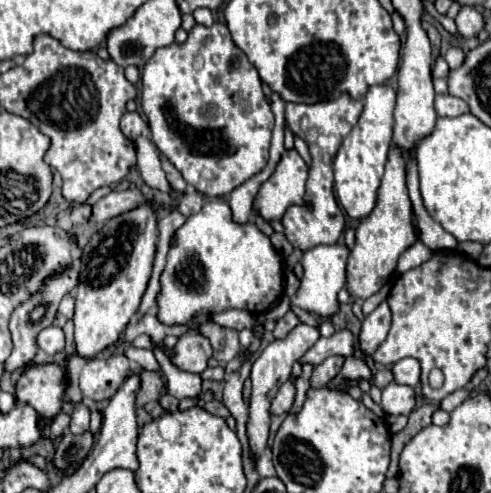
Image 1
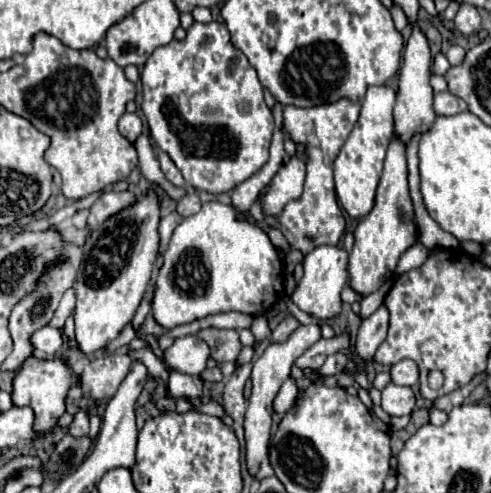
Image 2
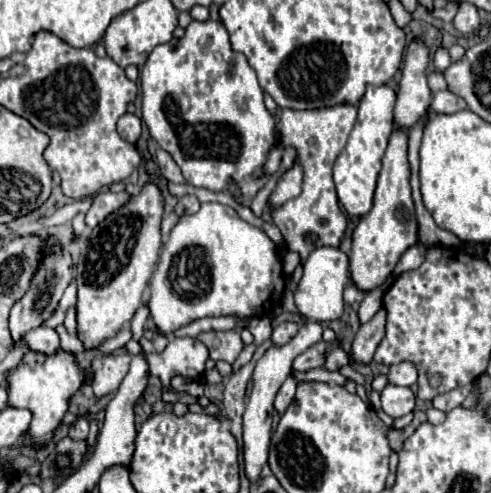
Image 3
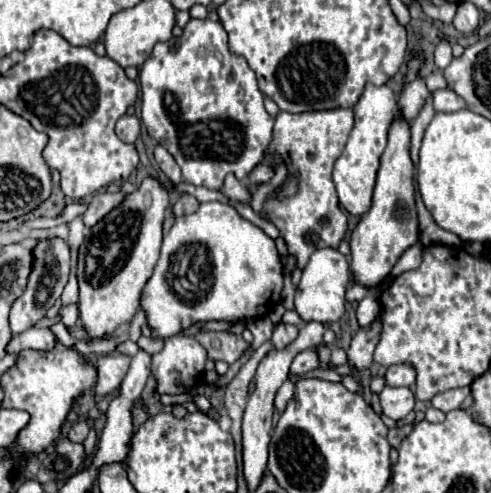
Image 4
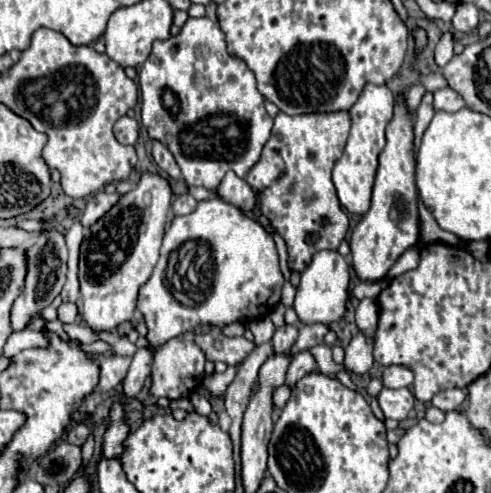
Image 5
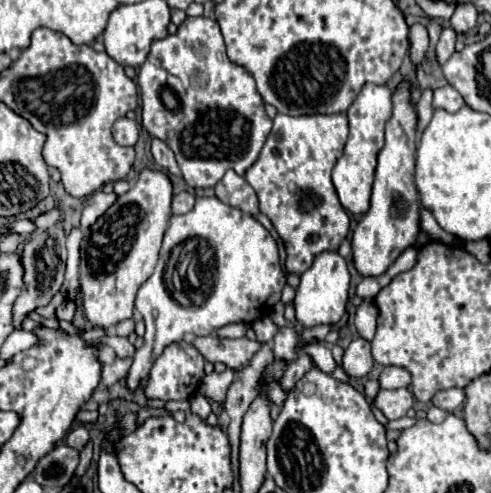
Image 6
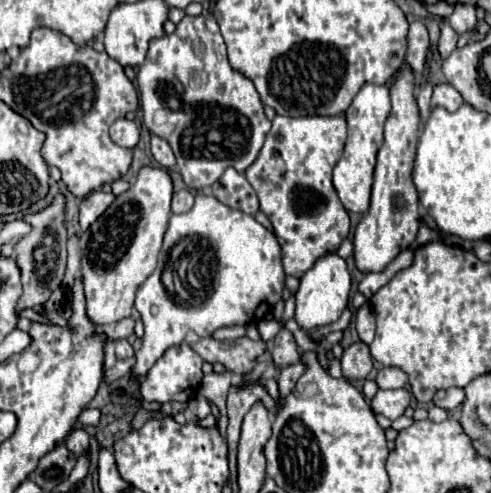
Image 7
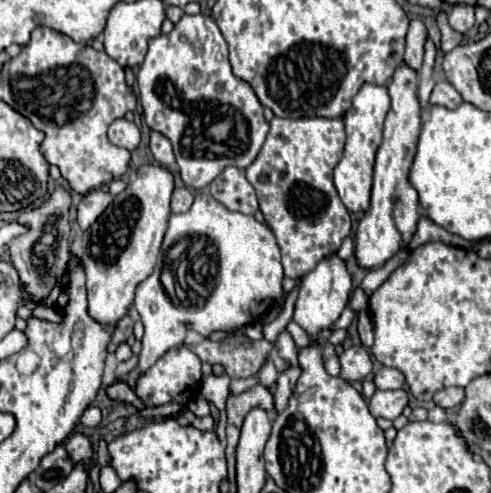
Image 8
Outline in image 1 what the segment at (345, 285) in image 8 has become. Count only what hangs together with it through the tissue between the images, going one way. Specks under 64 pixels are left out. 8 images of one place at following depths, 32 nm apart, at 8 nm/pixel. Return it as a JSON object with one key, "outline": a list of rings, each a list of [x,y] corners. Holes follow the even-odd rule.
{"outline":[[[330,244],[330,246],[316,246],[302,256],[302,266],[304,266],[304,276],[300,280],[300,288],[296,290],[294,296],[283,296],[278,299],[266,312],[261,315],[262,321],[277,320],[283,317],[292,305],[316,314],[320,318],[330,318],[338,312],[338,292],[346,284],[346,260],[348,260],[348,248],[344,244]]]}

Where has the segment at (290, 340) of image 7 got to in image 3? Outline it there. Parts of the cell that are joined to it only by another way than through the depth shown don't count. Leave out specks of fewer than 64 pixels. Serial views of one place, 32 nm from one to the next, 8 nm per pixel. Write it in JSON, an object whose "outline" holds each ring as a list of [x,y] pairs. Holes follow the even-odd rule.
{"outline":[[[282,322],[274,328],[274,334],[272,334],[272,342],[274,346],[284,346],[288,344],[298,332],[298,324],[292,324],[292,322]]]}

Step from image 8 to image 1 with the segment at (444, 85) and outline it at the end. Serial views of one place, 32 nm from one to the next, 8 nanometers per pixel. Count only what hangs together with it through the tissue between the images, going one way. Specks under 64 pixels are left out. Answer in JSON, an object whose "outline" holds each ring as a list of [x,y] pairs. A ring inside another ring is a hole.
{"outline":[[[438,94],[434,100],[434,110],[438,112],[438,116],[460,116],[464,112],[468,112],[468,104],[456,96],[450,94]]]}

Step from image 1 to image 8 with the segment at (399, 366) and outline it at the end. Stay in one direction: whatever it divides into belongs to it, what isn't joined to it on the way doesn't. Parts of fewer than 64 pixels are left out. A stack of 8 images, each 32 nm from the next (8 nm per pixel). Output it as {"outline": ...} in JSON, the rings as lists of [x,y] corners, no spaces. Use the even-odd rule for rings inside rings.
{"outline":[[[382,368],[374,376],[374,384],[378,390],[398,390],[404,386],[404,376],[396,368]]]}

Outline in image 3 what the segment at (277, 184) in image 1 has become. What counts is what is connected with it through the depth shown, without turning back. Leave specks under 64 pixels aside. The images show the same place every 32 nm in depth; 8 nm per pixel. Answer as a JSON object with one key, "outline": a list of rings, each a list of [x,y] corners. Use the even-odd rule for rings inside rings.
{"outline":[[[294,164],[278,182],[278,186],[274,188],[274,192],[268,198],[270,206],[276,204],[284,204],[284,200],[296,198],[300,194],[300,186],[302,186],[302,168],[298,164]]]}

